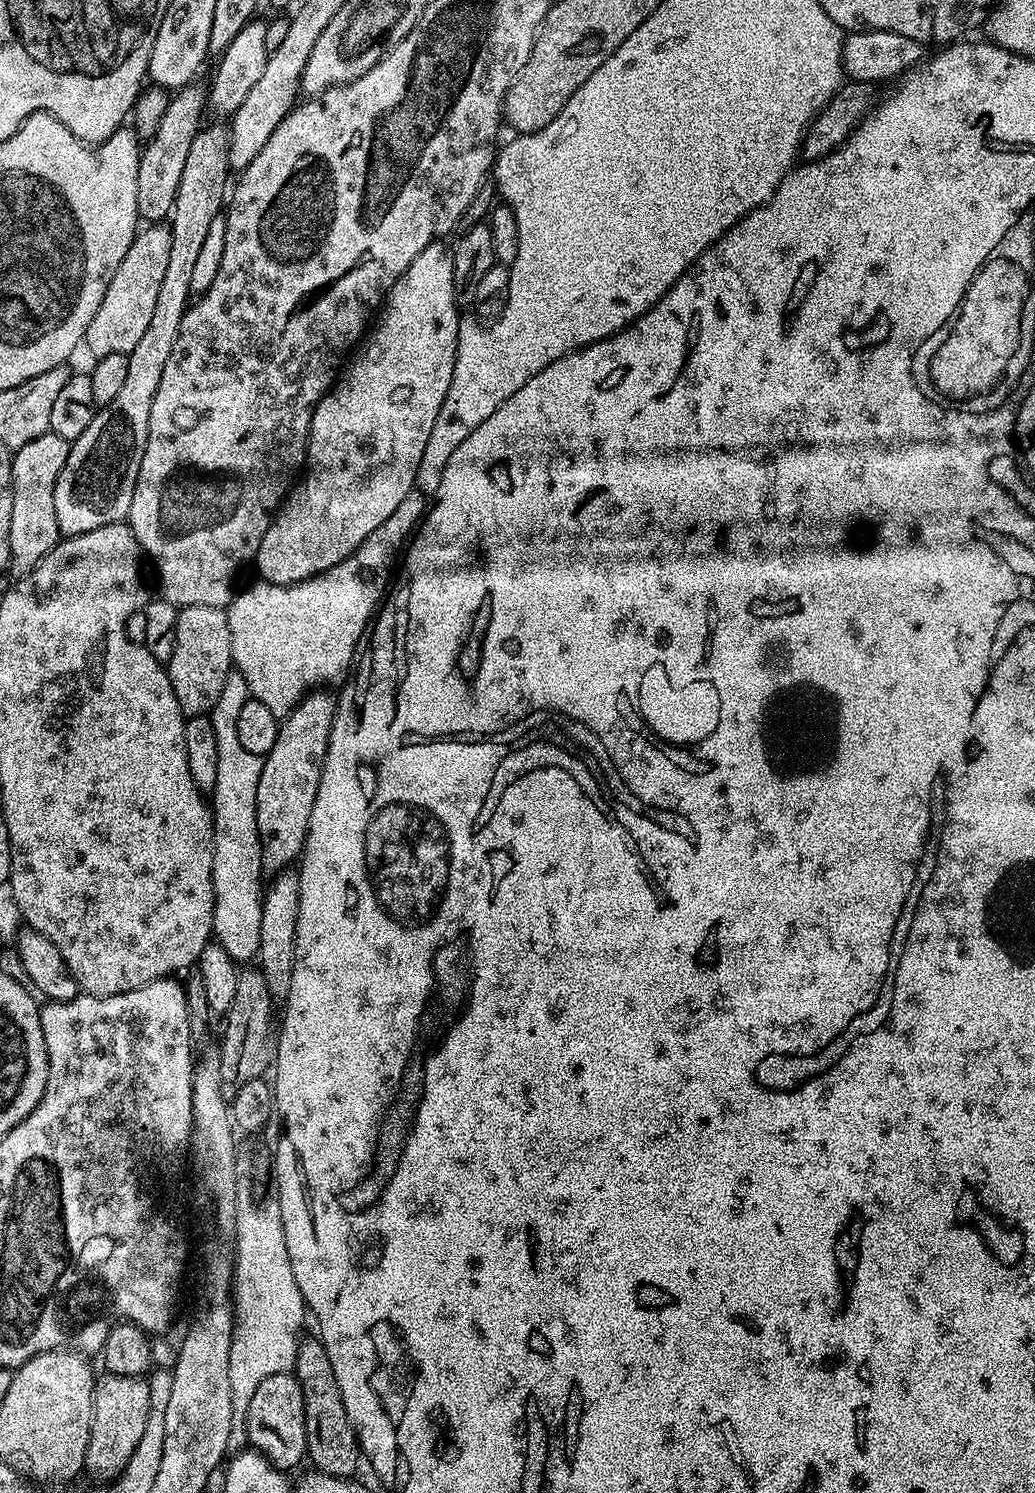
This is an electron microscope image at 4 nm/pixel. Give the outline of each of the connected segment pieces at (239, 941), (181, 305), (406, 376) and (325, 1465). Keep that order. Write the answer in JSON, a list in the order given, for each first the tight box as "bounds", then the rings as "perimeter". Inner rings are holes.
[{"bounds":[210,671,264,962],"perimeter":[[[233,671],[222,685],[222,694],[210,713],[218,742],[218,782],[210,794],[212,809],[212,877],[214,918],[212,935],[237,962],[257,959],[262,938],[262,884],[260,888],[260,835],[258,834],[258,778],[264,757],[242,750],[238,742],[238,714],[250,699],[246,678]]]},{"bounds":[54,122,230,537],"perimeter":[[[220,122],[212,123],[216,124],[201,127],[194,138],[186,166],[182,169],[182,182],[178,182],[178,194],[170,217],[170,262],[159,287],[150,326],[127,355],[126,379],[119,394],[114,402],[99,405],[90,426],[82,430],[77,440],[71,441],[66,466],[62,466],[62,474],[56,479],[54,514],[58,514],[58,526],[65,537],[86,534],[98,530],[98,526],[110,526],[128,519],[130,502],[134,502],[134,486],[138,482],[138,466],[142,466],[142,454],[150,430],[150,406],[154,406],[154,394],[158,382],[162,382],[162,369],[170,359],[174,342],[178,342],[180,323],[193,295],[190,281],[194,261],[202,250],[210,222],[221,215],[225,207],[226,193],[230,188],[228,128]]]},{"bounds":[254,239,462,584],"perimeter":[[[443,239],[432,241],[426,246],[426,250],[422,250],[422,254],[418,254],[418,258],[414,258],[414,262],[410,262],[410,266],[406,266],[406,270],[398,278],[398,282],[394,282],[394,286],[384,298],[382,311],[375,321],[375,324],[377,323],[376,329],[374,329],[374,324],[371,331],[367,333],[362,347],[347,361],[342,375],[318,402],[308,431],[306,471],[299,477],[295,487],[284,497],[284,503],[280,505],[271,526],[268,527],[262,538],[262,546],[258,546],[256,551],[254,568],[260,571],[258,573],[259,579],[268,580],[271,584],[297,584],[303,580],[308,580],[311,576],[317,576],[326,570],[330,570],[330,566],[338,566],[338,562],[342,562],[351,552],[358,550],[358,546],[362,546],[362,542],[366,542],[366,538],[370,538],[370,534],[374,534],[374,530],[378,530],[378,526],[382,526],[382,522],[386,522],[386,518],[390,518],[390,514],[394,514],[394,510],[398,510],[402,498],[406,498],[406,494],[410,494],[416,488],[418,462],[422,462],[422,454],[426,451],[426,442],[430,438],[430,430],[434,430],[434,421],[438,419],[438,410],[442,410],[446,390],[450,390],[450,378],[454,374],[458,334],[462,330],[462,324],[460,324],[461,309],[457,305],[456,291],[454,290],[454,258],[452,257],[451,247],[447,243],[444,245],[444,243]]]},{"bounds":[294,1339,362,1477],"perimeter":[[[301,1339],[294,1375],[302,1386],[308,1447],[306,1456],[309,1461],[312,1459],[311,1467],[331,1476],[355,1477],[361,1467],[359,1464],[362,1464],[360,1443],[356,1441],[356,1431],[346,1414],[346,1405],[342,1403],[338,1378],[334,1378],[334,1366],[330,1366],[330,1358],[326,1358],[326,1350],[319,1339]]]}]

